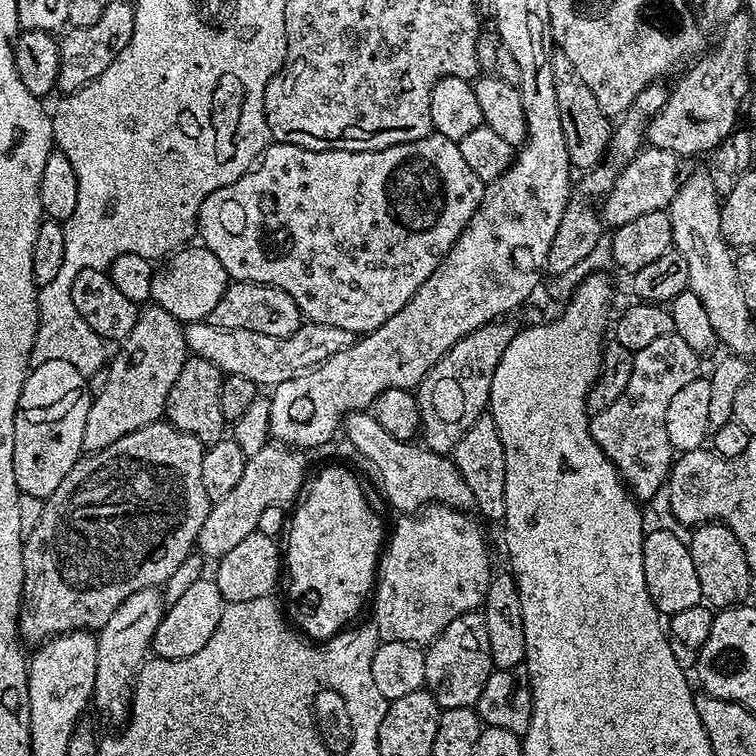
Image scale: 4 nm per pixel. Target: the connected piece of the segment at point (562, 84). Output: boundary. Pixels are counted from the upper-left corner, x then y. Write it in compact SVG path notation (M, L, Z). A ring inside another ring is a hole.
M561 50L551 53L554 94L557 96L558 114L561 116L562 134L565 135L566 150L569 152L571 167L587 170L605 159L605 152L611 142L613 121L605 116L598 106L594 94L575 72L574 66Z

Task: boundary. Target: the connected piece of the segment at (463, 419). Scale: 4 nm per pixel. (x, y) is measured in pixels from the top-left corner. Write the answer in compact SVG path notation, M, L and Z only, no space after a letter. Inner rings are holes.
M504 322L484 324L478 330L463 336L442 359L424 376L422 383L415 389L416 408L420 411L420 431L423 447L432 452L451 453L457 442L474 426L479 416L485 415L488 406L488 395L494 378L494 370L506 350L506 346L512 341L513 329L508 329Z

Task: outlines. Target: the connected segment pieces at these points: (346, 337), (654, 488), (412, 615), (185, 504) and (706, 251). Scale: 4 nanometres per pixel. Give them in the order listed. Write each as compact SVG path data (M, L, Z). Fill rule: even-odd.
M207 322L185 323L182 329L189 353L193 357L210 362L221 373L229 376L250 378L250 382L257 386L275 386L299 376L301 372L309 372L311 368L317 368L319 364L326 362L326 358L338 354L338 350L349 348L358 339L357 333L350 330L311 322L301 323L294 334L282 338L258 334L254 330L223 328Z
M678 335L663 336L638 350L633 358L633 373L622 394L610 406L591 417L594 442L614 465L629 493L637 501L661 495L672 470L674 450L666 438L666 406L682 386L690 386L701 375L701 357Z
M429 504L423 510L415 514L401 515L399 519L400 521L397 522L396 529L393 532L391 529L380 554L380 563L374 581L374 595L370 600L370 608L372 604L370 620L371 623L376 624L381 641L424 646L433 640L439 632L446 630L446 626L450 626L450 622L454 622L454 618L458 618L467 612L477 611L483 605L488 584L492 581L494 575L494 567L492 568L491 562L488 561L488 544L484 541L484 536L480 533L479 526L468 517L465 511L458 508L447 508L445 504Z
M157 422L110 442L102 450L81 455L58 490L43 501L36 525L29 532L27 529L22 540L24 593L18 636L25 645L39 646L67 632L99 630L126 598L144 588L162 586L182 561L193 555L202 522L213 506L202 487L205 447L173 424Z
M707 170L692 172L683 177L682 183L677 187L676 196L670 205L672 218L672 242L675 251L686 258L688 271L688 286L692 293L702 302L706 310L706 318L710 318L710 326L714 326L714 334L721 345L725 344L727 351L732 354L748 354L752 348L752 332L748 329L748 316L750 309L746 306L744 295L738 286L736 278L736 262L733 249L724 235L720 233L720 206L722 200L716 191L714 182Z

